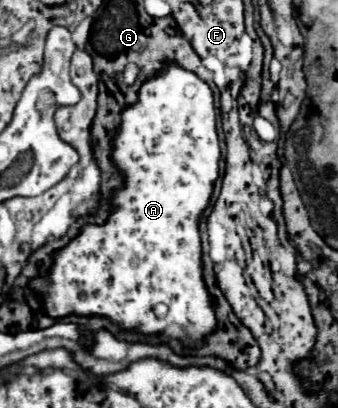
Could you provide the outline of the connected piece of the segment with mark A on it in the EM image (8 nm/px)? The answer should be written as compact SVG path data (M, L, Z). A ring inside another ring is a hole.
M169 63L165 73L149 79L141 85L139 89L139 99L135 103L135 107L127 107L123 111L123 123L121 123L121 131L119 135L115 135L115 155L111 155L115 159L115 165L119 167L119 171L123 171L125 175L125 187L115 195L113 203L115 209L109 215L105 225L87 225L83 227L83 233L79 237L75 237L67 247L63 247L61 251L53 253L53 269L49 277L37 277L31 281L31 287L35 291L39 291L43 295L43 303L45 303L45 311L51 317L65 317L71 313L79 313L79 315L105 315L109 319L113 319L117 325L121 325L123 329L139 329L141 333L163 333L171 323L177 323L183 333L185 339L191 345L201 345L201 339L211 333L215 329L215 313L211 307L211 297L207 293L207 287L203 283L203 273L201 273L201 239L197 235L199 231L199 217L203 213L203 209L209 203L211 191L213 191L213 183L219 175L219 157L221 157L221 149L219 149L219 137L217 137L217 129L215 129L215 107L213 107L213 93L209 89L207 83L203 83L195 73L181 69L175 63Z

